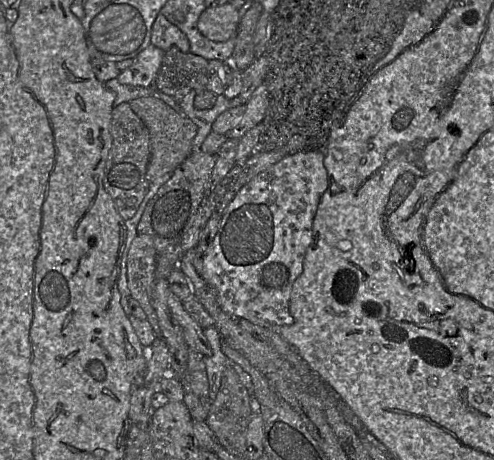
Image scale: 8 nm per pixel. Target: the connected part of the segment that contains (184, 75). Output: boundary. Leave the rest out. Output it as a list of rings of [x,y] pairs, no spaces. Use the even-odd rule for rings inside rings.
[[[172,47],[165,51],[154,87],[177,103],[193,90],[196,92],[195,108],[210,109],[217,101],[217,95],[208,89],[207,69],[205,58]]]

